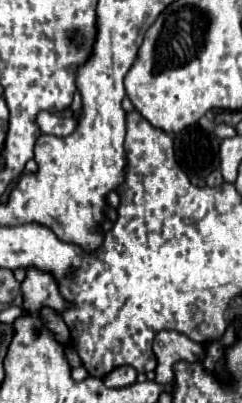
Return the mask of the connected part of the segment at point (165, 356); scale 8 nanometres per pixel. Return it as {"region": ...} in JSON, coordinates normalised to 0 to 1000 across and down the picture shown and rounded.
{"region":[[[674,819],[649,829],[632,849],[632,873],[649,888],[649,948],[690,953],[715,943],[715,908],[748,893],[764,898],[831,898],[847,893],[847,859],[789,849],[764,829]]]}

